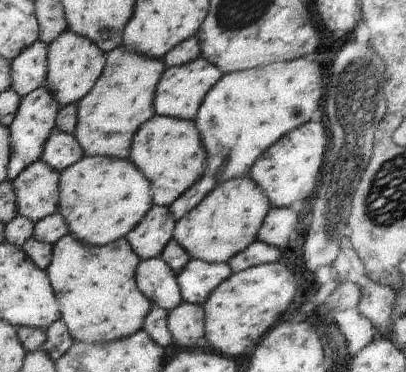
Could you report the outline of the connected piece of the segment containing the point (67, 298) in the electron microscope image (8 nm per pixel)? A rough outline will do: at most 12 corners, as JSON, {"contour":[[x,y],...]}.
{"contour":[[69,234],[48,275],[74,340],[144,329],[153,303],[127,238]]}

